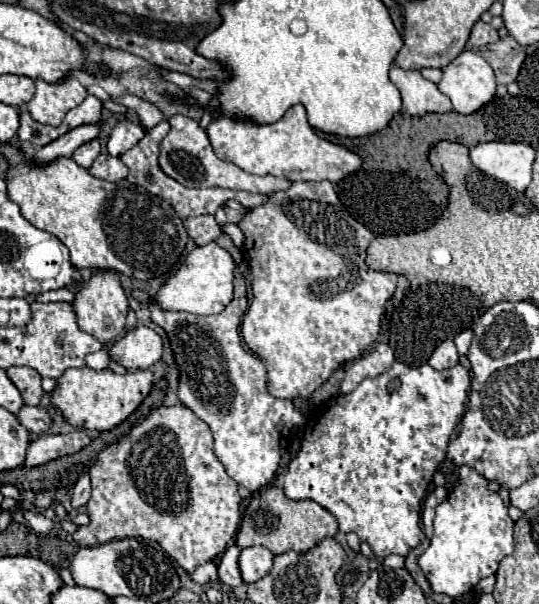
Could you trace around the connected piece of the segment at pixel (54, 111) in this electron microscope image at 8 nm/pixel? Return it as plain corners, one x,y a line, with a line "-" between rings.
73,75
61,83
45,83
43,79
37,79
35,85
37,91
27,103
27,111
35,121
51,127
59,127
67,111
77,107
87,97
87,89

